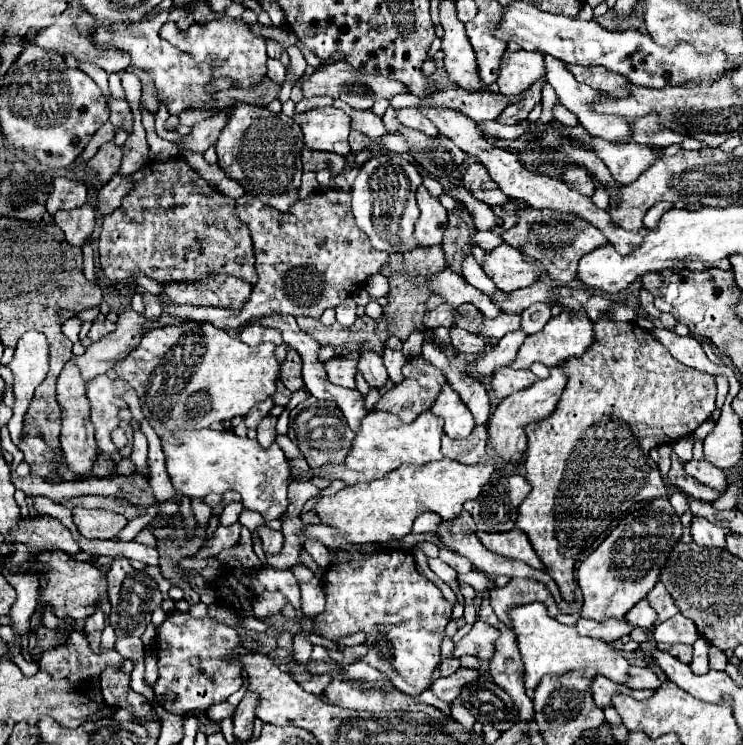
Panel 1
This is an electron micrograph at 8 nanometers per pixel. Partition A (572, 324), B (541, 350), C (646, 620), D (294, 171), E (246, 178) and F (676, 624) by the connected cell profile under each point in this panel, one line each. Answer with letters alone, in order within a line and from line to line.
A B
C
D E
F

